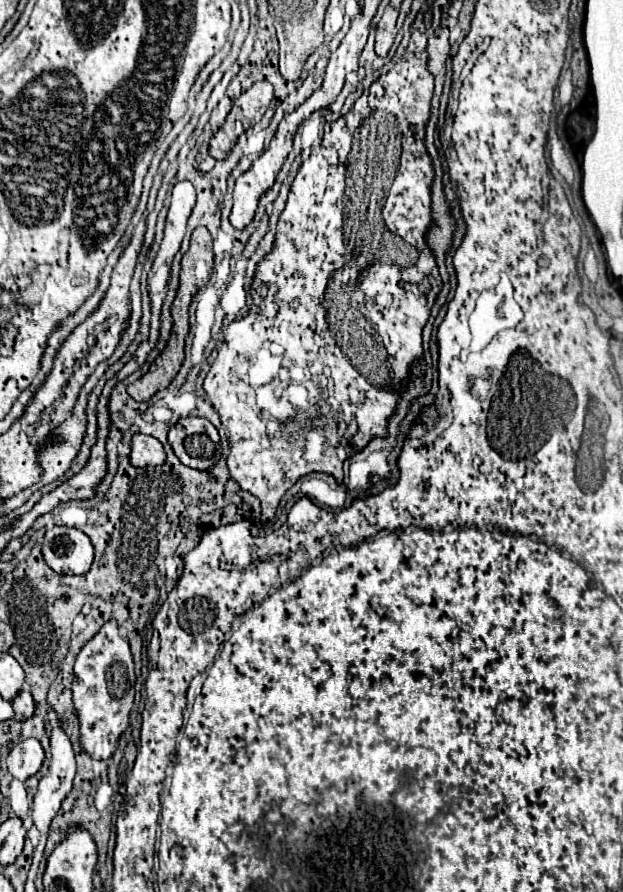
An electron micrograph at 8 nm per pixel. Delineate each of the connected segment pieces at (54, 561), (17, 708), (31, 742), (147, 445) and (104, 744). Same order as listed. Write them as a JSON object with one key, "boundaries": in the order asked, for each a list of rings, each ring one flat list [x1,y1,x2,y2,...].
{"boundaries":[[[53,527,43,537,43,557,61,575,83,575,93,563,91,539,75,527]],[[21,691,21,693,11,701,11,705,13,705,13,711,15,711,15,719,17,719,17,721,29,719,29,717,33,715,33,711,35,711,35,701,33,701,33,697,31,697,27,691]],[[25,739,11,749,7,757,7,769,15,779,25,781,41,769,43,761,45,761,45,753,39,739]],[[137,433,131,441,131,465,133,467,151,467,165,463,165,449,163,445,151,437]],[[107,621,101,631,81,649,75,661,73,705,79,717,79,745,93,759,109,759,121,733,129,727,129,711,135,695,135,671,129,643,119,637,115,621]]]}

